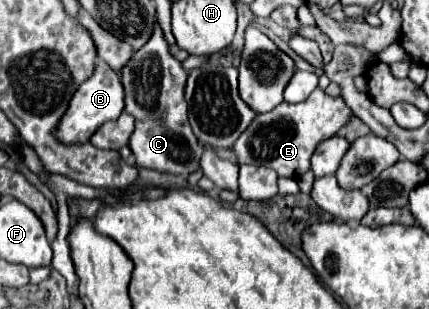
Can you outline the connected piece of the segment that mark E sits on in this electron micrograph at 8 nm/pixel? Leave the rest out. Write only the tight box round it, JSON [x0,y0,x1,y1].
[230,88,352,178]

